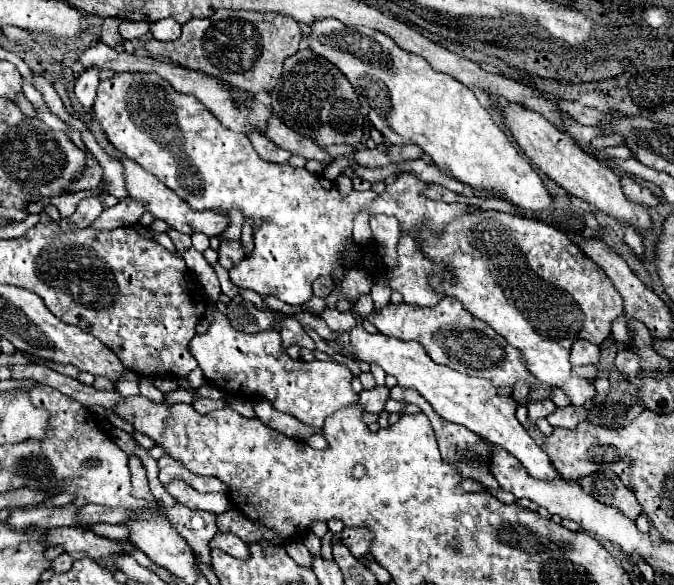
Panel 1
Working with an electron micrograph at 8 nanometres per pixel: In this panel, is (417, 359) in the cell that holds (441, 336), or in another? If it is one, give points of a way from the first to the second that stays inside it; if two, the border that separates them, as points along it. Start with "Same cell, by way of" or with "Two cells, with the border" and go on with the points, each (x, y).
Two cells, with the border (378, 333), (397, 338), (398, 340), (418, 342), (436, 364), (449, 366), (452, 370), (467, 374), (468, 376), (478, 377)

